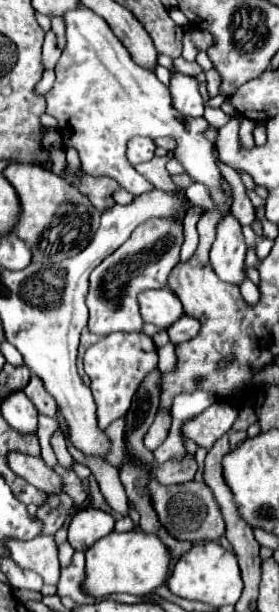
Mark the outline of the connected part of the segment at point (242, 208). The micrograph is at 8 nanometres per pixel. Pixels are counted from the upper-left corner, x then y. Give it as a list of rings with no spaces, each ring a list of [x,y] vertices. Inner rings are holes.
[[[216,148],[214,154],[216,155],[216,163],[218,163],[218,167],[220,167],[222,175],[224,175],[224,179],[228,181],[228,185],[232,189],[232,209],[234,209],[234,217],[238,217],[238,221],[242,225],[250,225],[252,227],[254,221],[256,221],[256,217],[254,217],[254,205],[252,205],[252,201],[246,195],[246,187],[242,185],[240,175],[234,173],[234,169],[222,163],[218,157]]]

